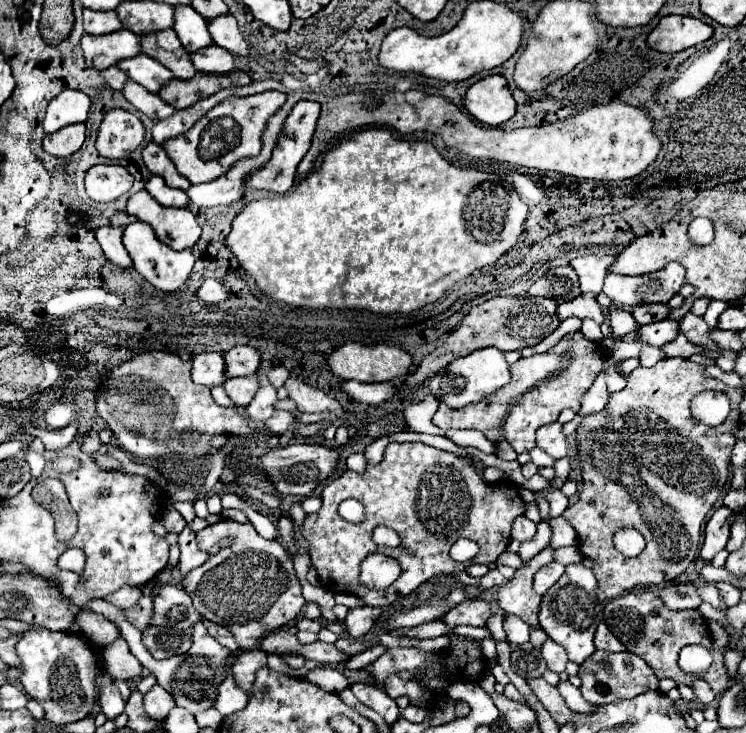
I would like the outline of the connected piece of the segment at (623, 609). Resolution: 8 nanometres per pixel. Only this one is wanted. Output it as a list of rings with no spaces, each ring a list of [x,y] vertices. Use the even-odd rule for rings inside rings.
[[[644,592],[644,594],[624,594],[624,596],[614,598],[610,604],[606,604],[606,608],[604,608],[604,622],[606,622],[606,626],[610,628],[610,632],[626,646],[628,652],[632,652],[632,654],[636,654],[636,656],[640,656],[640,658],[646,660],[646,664],[654,670],[654,674],[656,674],[658,678],[672,678],[676,684],[692,686],[692,684],[696,682],[696,678],[702,678],[702,676],[704,676],[703,679],[710,684],[710,688],[714,690],[716,696],[720,696],[720,694],[728,688],[730,678],[728,678],[728,674],[726,674],[726,670],[724,670],[724,656],[722,656],[720,650],[714,650],[712,640],[710,640],[710,632],[708,632],[708,622],[706,622],[704,616],[700,614],[700,610],[680,610],[680,612],[672,612],[672,610],[668,610],[668,608],[664,606],[664,602],[662,602],[658,596],[654,596],[652,592]],[[686,644],[700,644],[700,646],[704,646],[704,648],[708,648],[708,650],[712,652],[714,662],[712,662],[712,666],[710,666],[710,670],[708,670],[706,674],[702,674],[702,676],[692,676],[692,674],[684,674],[684,672],[678,668],[678,664],[676,664],[678,652],[680,652],[680,648],[684,648]]]

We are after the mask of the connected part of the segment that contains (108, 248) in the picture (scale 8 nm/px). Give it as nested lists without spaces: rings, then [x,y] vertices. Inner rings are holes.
[[[104,226],[104,228],[96,230],[96,240],[102,246],[106,260],[110,260],[112,264],[116,264],[120,268],[130,268],[132,260],[128,258],[128,252],[122,244],[122,232],[124,232],[124,228]]]

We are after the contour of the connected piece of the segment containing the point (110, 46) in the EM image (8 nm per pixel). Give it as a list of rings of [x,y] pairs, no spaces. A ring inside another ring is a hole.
[[[126,28],[106,36],[84,34],[82,50],[84,50],[86,66],[100,72],[110,66],[116,66],[124,58],[134,58],[136,54],[142,52],[140,38]]]

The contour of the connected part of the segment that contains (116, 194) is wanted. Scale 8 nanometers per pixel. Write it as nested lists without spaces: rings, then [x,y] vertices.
[[[116,164],[92,166],[86,174],[86,194],[94,202],[114,202],[132,188],[132,174]]]

